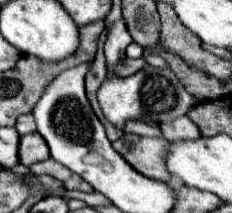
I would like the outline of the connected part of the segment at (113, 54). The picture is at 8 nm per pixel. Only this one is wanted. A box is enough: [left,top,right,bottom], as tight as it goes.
[104,18,132,76]

